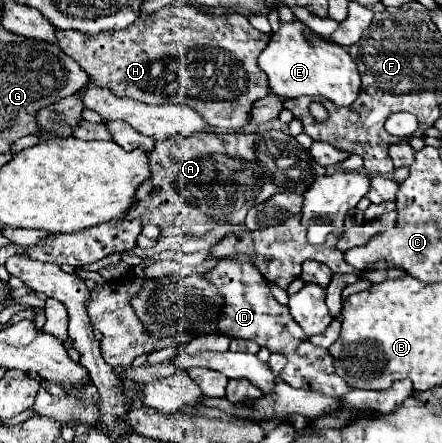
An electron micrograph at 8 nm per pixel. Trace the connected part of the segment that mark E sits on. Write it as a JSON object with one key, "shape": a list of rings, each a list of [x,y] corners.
{"shape":[[[302,22],[284,24],[278,32],[272,34],[268,46],[258,56],[260,70],[268,76],[270,92],[280,98],[298,98],[298,96],[324,96],[336,106],[350,106],[360,90],[360,74],[350,54],[330,40],[308,42],[302,34],[306,26]]]}

